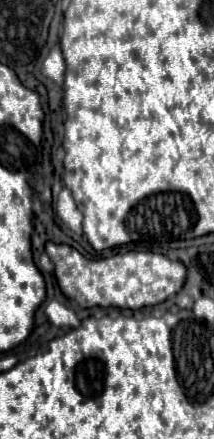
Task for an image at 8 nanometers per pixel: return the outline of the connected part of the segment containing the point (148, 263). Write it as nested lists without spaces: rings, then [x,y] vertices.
[[[47,241],[45,253],[55,265],[55,277],[63,295],[73,299],[79,307],[123,307],[135,311],[157,305],[175,295],[183,287],[187,275],[187,269],[183,269],[181,261],[171,261],[165,255],[147,251],[117,253],[107,259],[85,259],[69,245]]]

